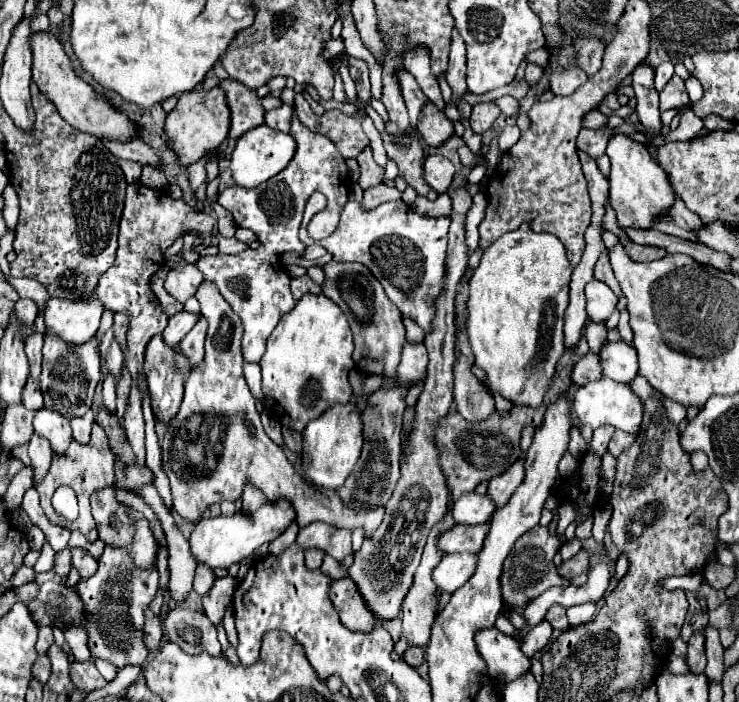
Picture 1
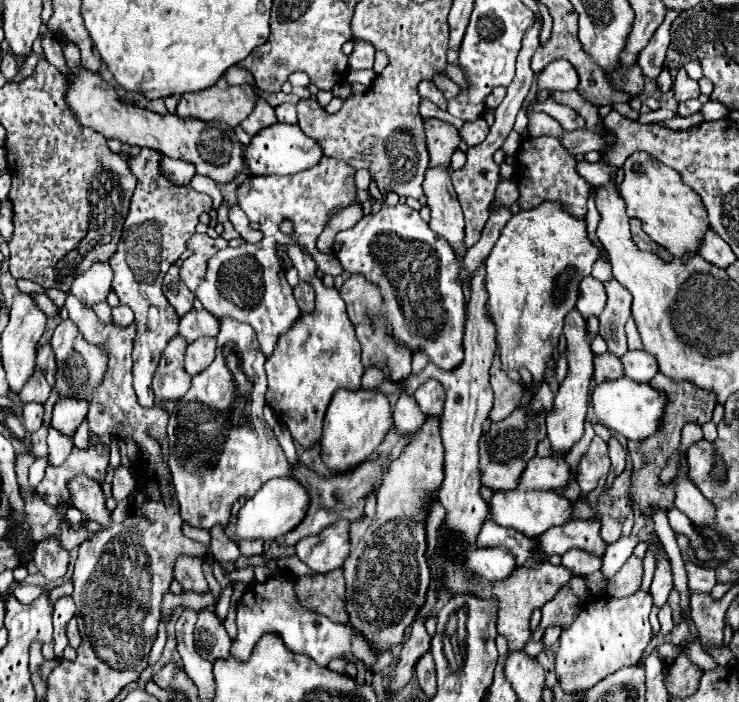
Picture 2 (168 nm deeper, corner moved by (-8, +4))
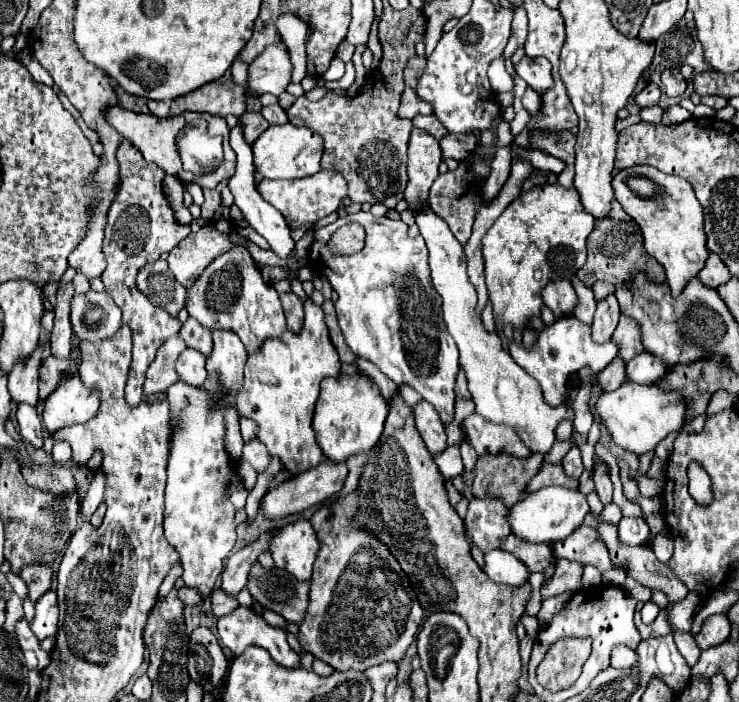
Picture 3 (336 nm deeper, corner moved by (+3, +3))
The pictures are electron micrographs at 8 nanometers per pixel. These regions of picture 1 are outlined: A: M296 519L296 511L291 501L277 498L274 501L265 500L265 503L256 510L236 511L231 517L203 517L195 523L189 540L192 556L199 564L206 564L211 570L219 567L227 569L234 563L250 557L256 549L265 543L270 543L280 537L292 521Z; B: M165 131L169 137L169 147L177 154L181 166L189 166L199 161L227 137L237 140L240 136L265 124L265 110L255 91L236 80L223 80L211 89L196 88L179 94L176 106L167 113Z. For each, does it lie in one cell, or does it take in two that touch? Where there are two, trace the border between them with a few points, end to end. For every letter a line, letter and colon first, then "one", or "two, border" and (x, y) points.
A: one
B: two, border (219, 85), (225, 95), (230, 112), (228, 136)

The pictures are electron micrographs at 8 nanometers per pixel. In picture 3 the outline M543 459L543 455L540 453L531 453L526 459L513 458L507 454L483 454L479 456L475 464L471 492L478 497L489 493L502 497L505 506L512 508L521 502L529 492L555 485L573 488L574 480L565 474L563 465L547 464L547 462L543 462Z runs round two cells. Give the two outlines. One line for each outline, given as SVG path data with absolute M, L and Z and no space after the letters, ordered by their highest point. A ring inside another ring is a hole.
M531 453L526 459L513 458L507 454L483 454L479 456L475 464L471 492L478 497L489 493L496 495L496 497L502 497L505 506L512 508L529 493L529 482L543 466L543 459L543 455L540 453Z
M544 462L538 474L529 482L528 491L534 492L555 485L573 488L574 484L574 480L563 471L563 465Z

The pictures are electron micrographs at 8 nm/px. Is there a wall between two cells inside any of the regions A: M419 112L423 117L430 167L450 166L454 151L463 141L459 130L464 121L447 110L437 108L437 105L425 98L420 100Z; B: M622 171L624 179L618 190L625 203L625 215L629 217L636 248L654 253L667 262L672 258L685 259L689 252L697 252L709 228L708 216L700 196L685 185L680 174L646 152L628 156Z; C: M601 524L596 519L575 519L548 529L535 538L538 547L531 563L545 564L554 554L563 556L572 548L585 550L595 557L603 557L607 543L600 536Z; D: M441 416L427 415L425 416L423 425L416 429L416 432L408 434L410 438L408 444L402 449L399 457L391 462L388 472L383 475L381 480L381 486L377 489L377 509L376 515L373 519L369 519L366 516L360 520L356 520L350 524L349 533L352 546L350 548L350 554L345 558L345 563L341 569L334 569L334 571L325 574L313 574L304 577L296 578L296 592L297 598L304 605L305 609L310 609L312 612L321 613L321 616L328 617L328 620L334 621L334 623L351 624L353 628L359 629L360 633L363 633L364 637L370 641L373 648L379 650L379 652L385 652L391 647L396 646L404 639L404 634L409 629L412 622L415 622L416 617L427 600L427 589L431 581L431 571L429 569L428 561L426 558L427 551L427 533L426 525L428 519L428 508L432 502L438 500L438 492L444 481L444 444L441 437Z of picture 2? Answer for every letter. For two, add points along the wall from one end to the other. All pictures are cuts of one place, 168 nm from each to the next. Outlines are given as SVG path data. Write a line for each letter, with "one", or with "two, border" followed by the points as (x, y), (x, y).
A: two, border (423, 120), (434, 117), (453, 124), (459, 129)
B: two, border (629, 220), (632, 217), (637, 218), (646, 235), (663, 246), (673, 257)
C: one
D: two, border (342, 568), (344, 578), (344, 609), (348, 615), (348, 622)

